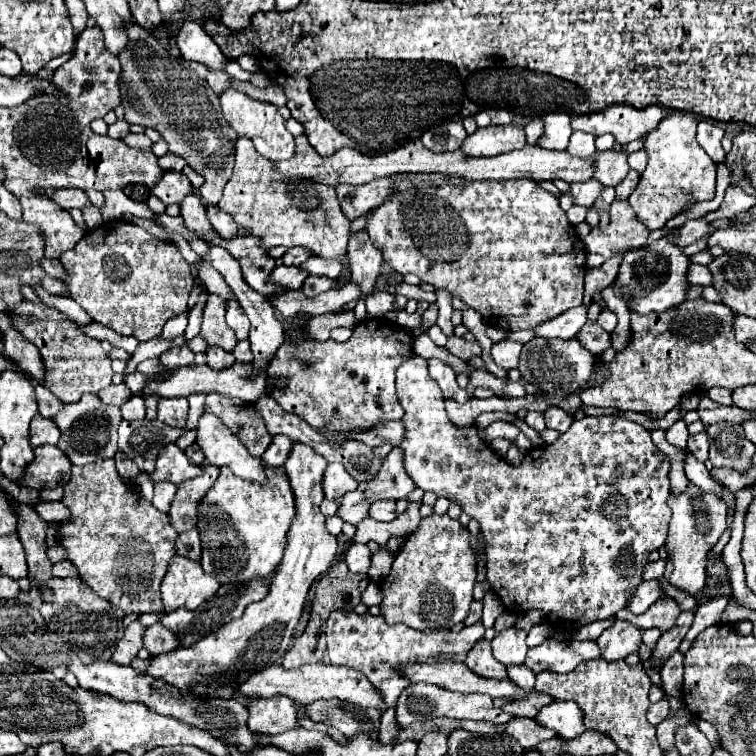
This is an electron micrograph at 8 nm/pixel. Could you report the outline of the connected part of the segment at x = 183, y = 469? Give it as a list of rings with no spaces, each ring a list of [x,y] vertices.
[[[167,444],[159,452],[155,470],[149,474],[149,478],[153,484],[173,482],[175,486],[181,486],[185,480],[197,478],[199,474],[203,474],[201,464],[189,462],[189,458],[185,456],[183,450],[179,450],[175,444]]]

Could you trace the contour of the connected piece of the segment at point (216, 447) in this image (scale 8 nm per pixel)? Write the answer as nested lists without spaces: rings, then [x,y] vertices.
[[[203,414],[199,418],[197,444],[201,446],[205,460],[211,462],[211,466],[229,466],[239,478],[249,482],[265,480],[263,460],[247,454],[247,448],[227,426],[223,426],[217,416]]]

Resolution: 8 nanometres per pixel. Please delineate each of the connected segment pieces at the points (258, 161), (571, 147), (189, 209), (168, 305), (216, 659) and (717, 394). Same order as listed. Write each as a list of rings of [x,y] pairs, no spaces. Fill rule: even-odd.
[[[237,138],[235,150],[237,152],[235,152],[233,176],[225,184],[223,198],[217,204],[219,210],[231,214],[231,218],[241,228],[245,228],[251,236],[259,238],[263,248],[303,246],[303,248],[311,250],[313,256],[321,256],[321,258],[327,258],[327,260],[337,260],[337,262],[343,262],[343,266],[345,266],[345,262],[347,262],[347,240],[349,240],[349,234],[351,234],[351,220],[345,218],[345,214],[341,212],[335,188],[331,188],[327,184],[311,182],[307,178],[285,178],[285,176],[277,174],[273,170],[275,164],[271,160],[259,156],[249,138]]]
[[[573,132],[571,134],[571,140],[565,148],[567,154],[575,154],[577,158],[589,158],[593,156],[597,150],[595,150],[595,136],[593,134],[587,134],[587,132]]]
[[[189,194],[181,202],[181,216],[185,220],[185,226],[195,234],[209,234],[213,230],[211,222],[207,222],[207,208],[195,194]]]
[[[113,220],[89,230],[81,242],[61,254],[69,278],[65,280],[73,300],[99,324],[121,336],[135,336],[145,342],[159,338],[165,322],[187,310],[187,296],[193,276],[179,248],[151,238],[143,228]]]
[[[293,442],[293,448],[285,462],[285,472],[291,482],[291,490],[295,494],[297,514],[287,534],[283,560],[271,578],[267,596],[261,602],[249,604],[241,618],[231,620],[229,624],[219,628],[217,634],[201,638],[189,648],[179,646],[167,654],[153,656],[151,666],[149,670],[145,670],[145,674],[177,686],[183,694],[193,692],[197,696],[231,698],[237,696],[235,688],[239,686],[243,674],[269,668],[271,664],[283,660],[285,650],[291,646],[293,630],[301,618],[305,596],[313,580],[331,566],[339,546],[337,536],[327,532],[325,516],[319,510],[325,498],[321,486],[325,468],[327,468],[327,460],[319,456],[315,450],[311,450],[311,446]]]
[[[711,388],[709,392],[707,392],[707,396],[713,400],[713,402],[717,402],[717,404],[725,404],[725,406],[731,406],[733,402],[731,402],[731,392],[729,390],[723,390],[723,388]]]

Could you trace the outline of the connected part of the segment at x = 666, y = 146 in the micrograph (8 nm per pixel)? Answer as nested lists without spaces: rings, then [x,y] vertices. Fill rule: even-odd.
[[[671,112],[671,116],[663,118],[655,130],[649,130],[641,140],[643,140],[643,150],[647,152],[647,168],[641,174],[641,180],[637,188],[631,192],[629,202],[639,218],[641,224],[645,224],[649,230],[663,228],[669,218],[681,212],[681,208],[687,204],[687,200],[709,200],[715,196],[715,162],[707,158],[707,152],[699,146],[695,134],[697,134],[697,116],[695,114],[685,114],[685,112]]]

